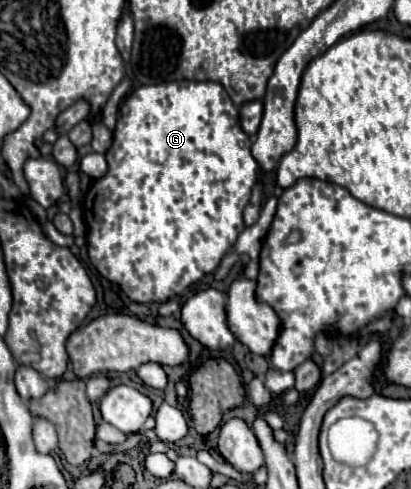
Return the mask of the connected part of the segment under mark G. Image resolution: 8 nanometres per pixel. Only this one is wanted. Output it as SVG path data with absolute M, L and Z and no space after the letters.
M177 80L177 82L159 84L159 86L135 88L121 106L117 128L113 132L113 144L107 150L105 158L109 164L109 172L101 180L93 180L93 184L89 186L89 190L85 194L83 206L81 206L83 218L87 222L89 258L91 258L93 266L101 272L101 276L119 284L121 290L131 300L137 300L141 304L149 304L149 302L165 302L167 298L177 296L187 286L201 280L203 276L211 274L219 266L221 258L231 250L237 236L245 228L243 226L243 208L247 206L247 202L251 198L251 190L257 182L257 168L259 168L259 164L255 162L255 158L251 154L251 140L243 132L243 128L239 126L239 112L233 106L231 98L227 96L225 88L217 82L191 82L191 80Z

